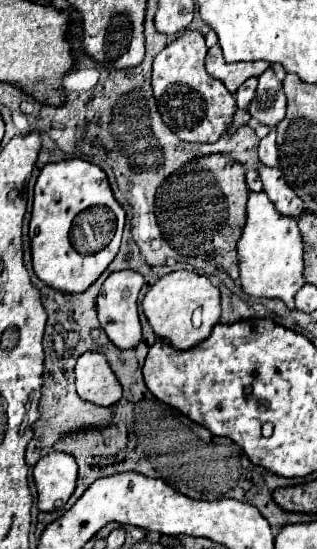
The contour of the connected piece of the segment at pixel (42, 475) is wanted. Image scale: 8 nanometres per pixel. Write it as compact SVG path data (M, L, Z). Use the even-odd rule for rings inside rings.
M52 452L34 466L38 508L42 512L60 510L76 488L76 460L64 452Z

